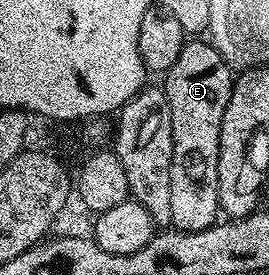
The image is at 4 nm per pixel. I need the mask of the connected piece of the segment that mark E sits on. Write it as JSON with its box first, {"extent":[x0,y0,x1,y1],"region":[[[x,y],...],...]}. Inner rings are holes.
{"extent":[161,39,233,233],"region":[[[191,39],[184,44],[181,55],[177,55],[177,63],[169,67],[164,81],[167,82],[162,82],[161,88],[169,99],[169,119],[173,127],[173,163],[169,171],[169,192],[173,210],[171,225],[180,233],[205,231],[221,217],[217,195],[217,155],[221,143],[221,119],[229,103],[233,70],[210,40]]]}

